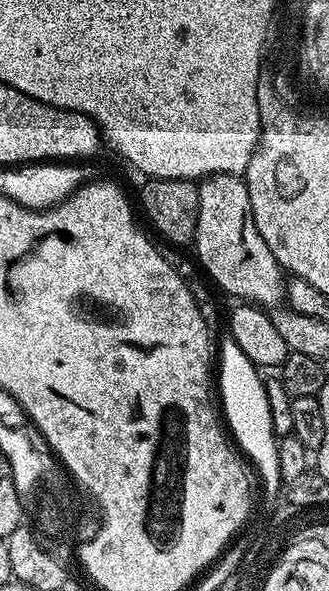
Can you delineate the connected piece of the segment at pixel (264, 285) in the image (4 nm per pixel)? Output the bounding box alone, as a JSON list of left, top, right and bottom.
[193,175,285,309]

